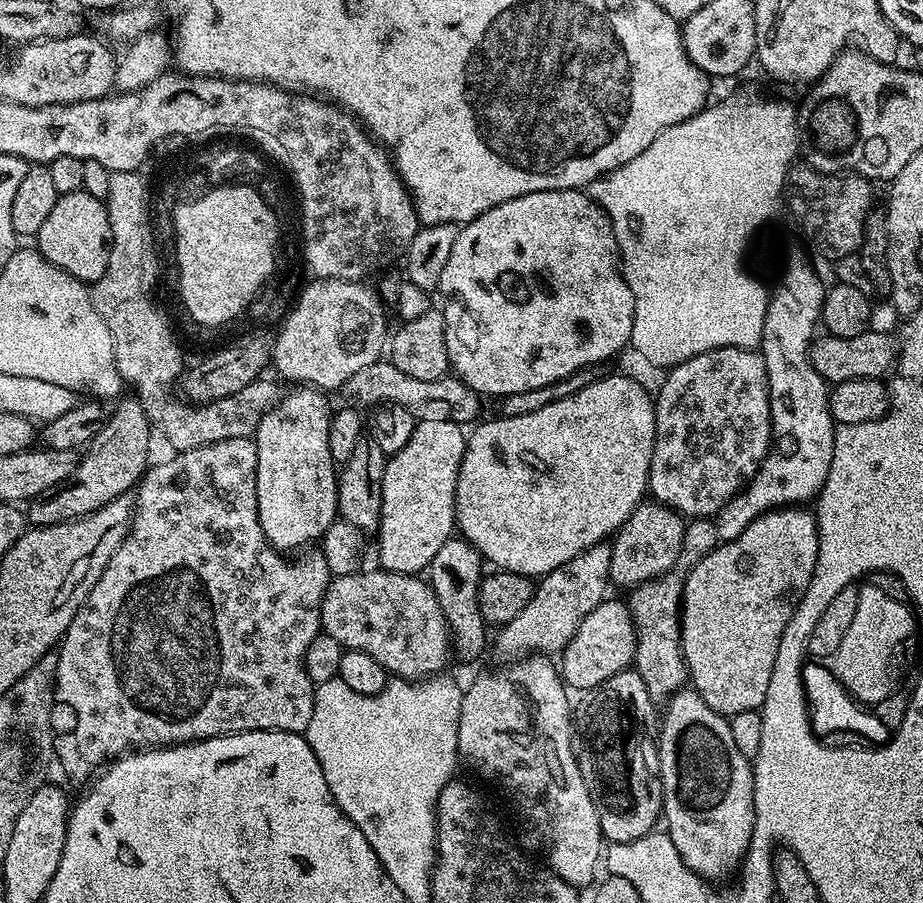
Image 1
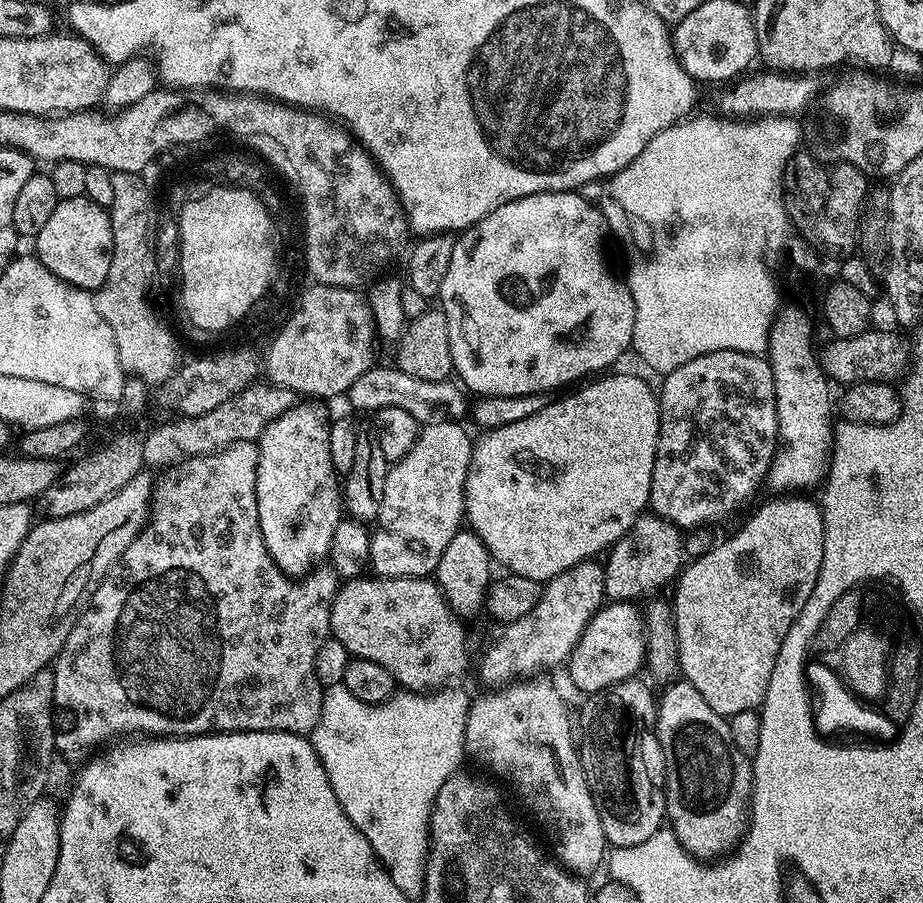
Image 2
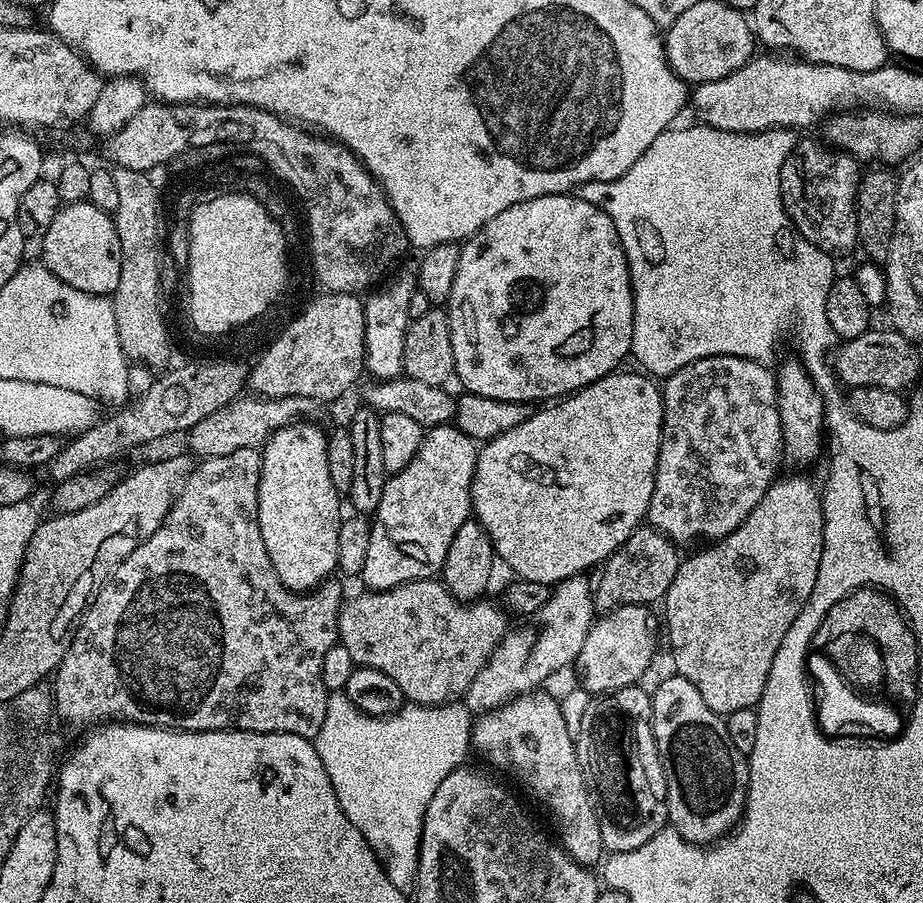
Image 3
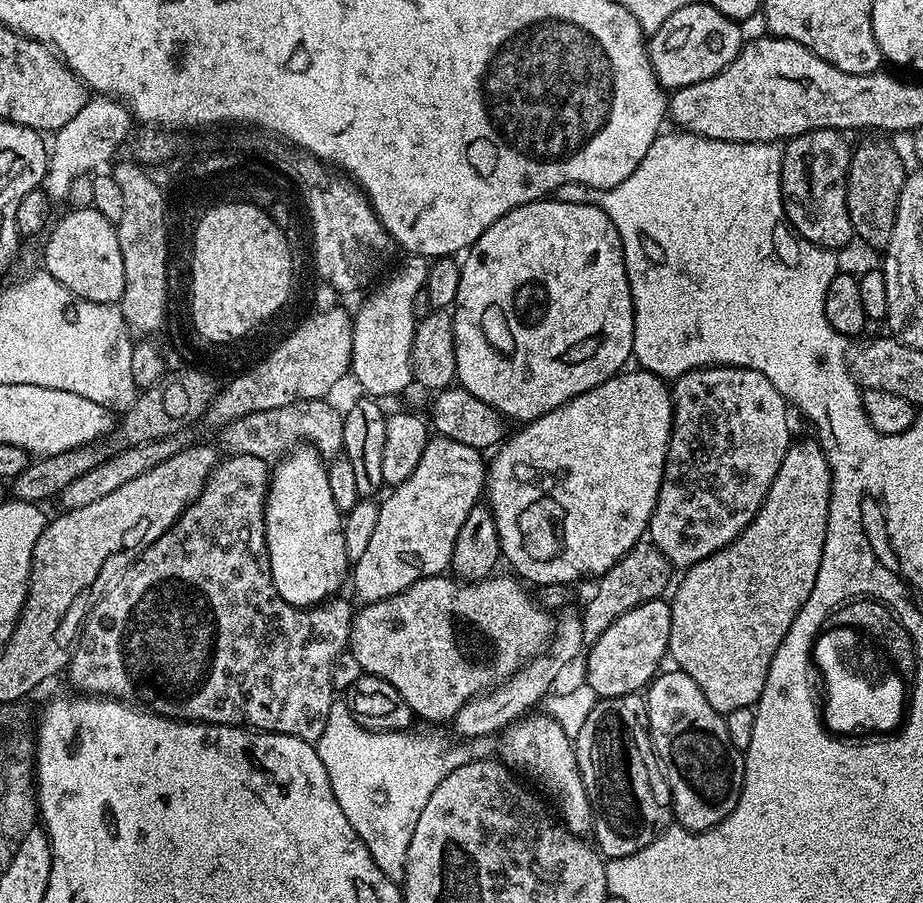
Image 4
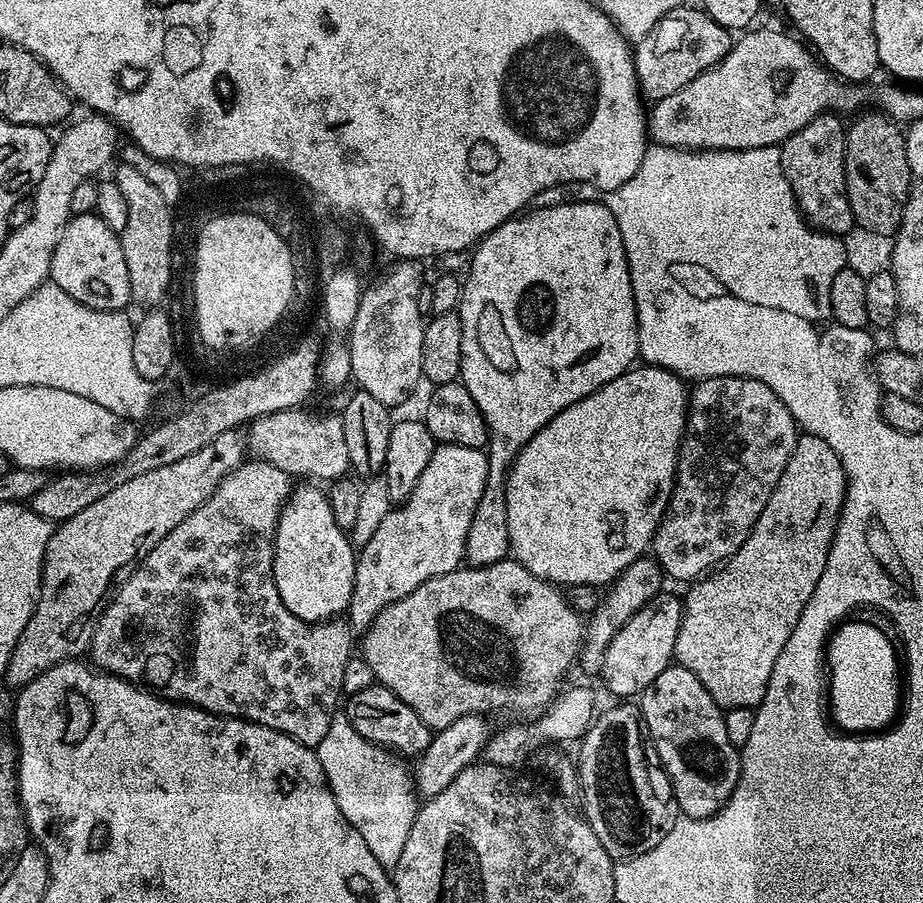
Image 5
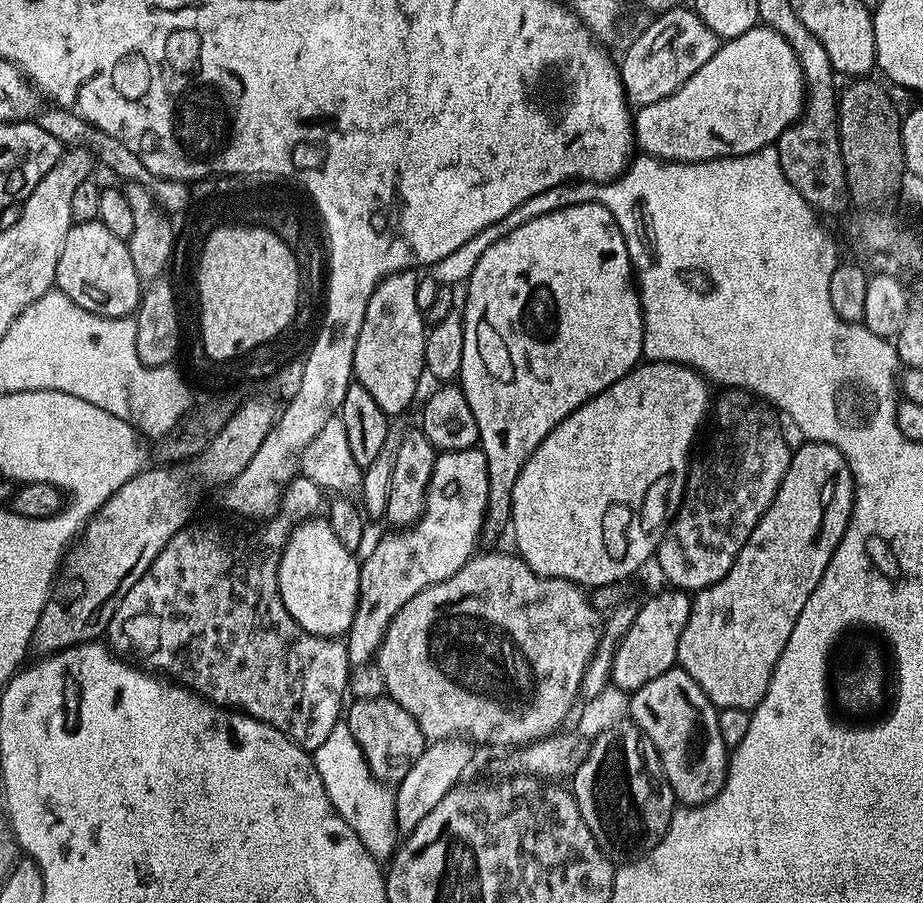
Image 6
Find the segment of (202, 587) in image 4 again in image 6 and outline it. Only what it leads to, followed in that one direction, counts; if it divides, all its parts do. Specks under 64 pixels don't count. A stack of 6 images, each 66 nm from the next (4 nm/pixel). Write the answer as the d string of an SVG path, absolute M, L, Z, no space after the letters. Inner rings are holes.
M297 474L288 483L288 487L285 488L276 515L265 519L262 526L260 526L264 528L258 529L257 532L223 532L220 528L211 528L208 524L200 525L196 523L181 528L180 531L174 534L174 538L170 538L170 542L166 542L166 546L158 554L158 558L154 558L154 562L148 567L146 574L142 574L142 578L138 578L138 582L134 582L134 586L130 586L126 598L122 598L114 618L110 618L106 640L112 651L124 658L141 656L142 659L148 660L149 665L147 664L147 667L149 669L183 684L185 688L200 693L211 704L219 704L221 709L242 712L245 716L252 716L256 720L266 722L277 728L282 735L295 740L305 752L309 754L315 752L318 746L322 746L322 742L326 742L330 730L334 730L334 726L341 723L342 720L342 709L346 704L348 674L350 671L348 645L340 638L310 634L306 630L302 630L302 626L298 626L298 622L294 622L290 610L286 610L286 606L282 602L282 594L278 586L278 566L293 528L300 521L315 517L319 513L316 511L320 507L321 511L325 504L326 493L324 489L318 486L318 482L310 482L310 478L306 478L303 474Z

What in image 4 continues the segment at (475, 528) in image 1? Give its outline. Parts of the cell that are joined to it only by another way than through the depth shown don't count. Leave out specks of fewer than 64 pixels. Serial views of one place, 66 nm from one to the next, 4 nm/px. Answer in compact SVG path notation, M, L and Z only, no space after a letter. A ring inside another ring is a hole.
M621 370L606 382L594 386L586 394L578 394L570 402L542 414L537 420L527 421L516 433L509 435L495 449L496 457L490 460L486 468L486 503L492 512L494 522L498 526L500 539L500 555L505 561L512 563L511 571L521 581L532 586L542 584L570 584L576 580L584 580L587 576L599 578L604 575L614 562L622 559L635 544L645 539L648 523L654 514L654 506L658 502L658 490L662 486L668 443L672 437L672 393L669 385L653 372Z

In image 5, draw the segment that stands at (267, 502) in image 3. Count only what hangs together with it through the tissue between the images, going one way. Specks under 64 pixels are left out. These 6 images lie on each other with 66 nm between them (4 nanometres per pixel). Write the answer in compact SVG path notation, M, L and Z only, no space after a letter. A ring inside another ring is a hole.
M315 483L301 484L304 484L301 488L300 485L293 487L278 518L274 582L290 614L309 622L323 622L347 613L356 581L358 552L349 533L334 522L327 495L319 492Z

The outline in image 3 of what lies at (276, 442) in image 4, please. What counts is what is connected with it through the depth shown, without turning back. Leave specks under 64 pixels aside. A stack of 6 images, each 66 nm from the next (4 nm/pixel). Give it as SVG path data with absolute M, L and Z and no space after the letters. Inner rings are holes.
M274 397L272 399L237 398L209 417L202 418L187 433L188 444L197 457L234 454L234 450L263 449L276 432L301 422L319 421L321 401L310 397Z

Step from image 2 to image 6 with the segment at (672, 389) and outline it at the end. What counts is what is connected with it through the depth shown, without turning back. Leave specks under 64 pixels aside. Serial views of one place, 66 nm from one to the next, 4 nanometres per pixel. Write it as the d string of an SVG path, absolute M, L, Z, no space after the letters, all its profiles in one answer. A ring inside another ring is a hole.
M728 390L723 394L725 396L714 404L714 416L716 412L716 424L720 429L713 434L708 449L689 463L684 501L677 508L664 537L660 539L654 557L654 564L660 567L661 574L672 583L669 585L689 594L710 587L724 577L730 566L734 566L754 526L758 526L762 514L772 505L774 494L778 494L782 478L792 461L793 449L788 448L788 440L783 430L776 425L771 407L743 390Z

